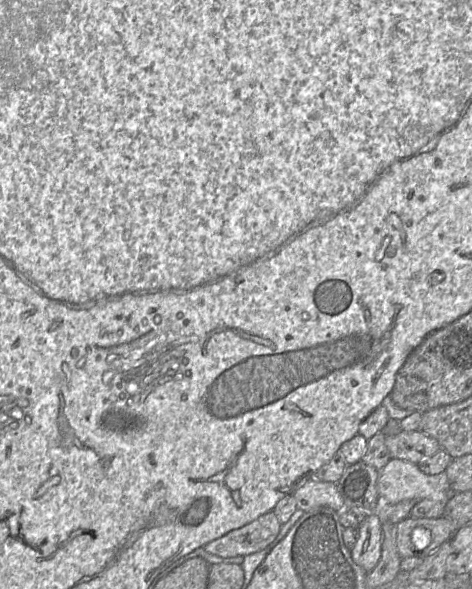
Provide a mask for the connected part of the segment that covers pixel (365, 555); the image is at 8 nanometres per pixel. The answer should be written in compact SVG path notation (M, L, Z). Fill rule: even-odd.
M369 513L356 530L357 541L350 553L354 562L369 573L381 557L382 523L376 513Z

